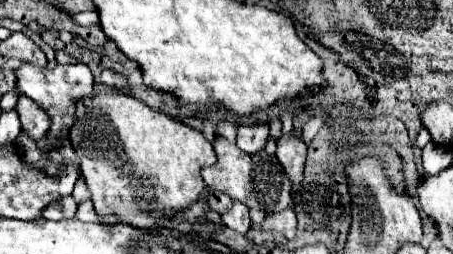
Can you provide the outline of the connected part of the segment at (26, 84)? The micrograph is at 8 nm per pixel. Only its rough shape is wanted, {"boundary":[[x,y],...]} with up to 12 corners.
{"boundary":[[23,63],[17,85],[51,119],[47,141],[69,141],[75,103],[95,89],[83,63]]}

